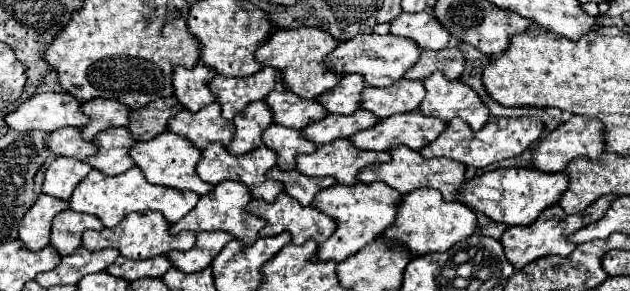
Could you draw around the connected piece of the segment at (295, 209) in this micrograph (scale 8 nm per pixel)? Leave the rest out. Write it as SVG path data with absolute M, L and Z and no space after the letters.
M284 192L278 194L274 202L264 202L264 200L248 202L246 212L266 220L266 226L260 230L260 236L276 236L280 232L290 232L294 244L304 244L306 240L314 240L320 244L326 238L330 238L330 234L336 230L336 224L332 218L328 218L326 214L322 214L320 210L316 210L312 206L300 206L300 202L296 202L294 198L290 198Z

